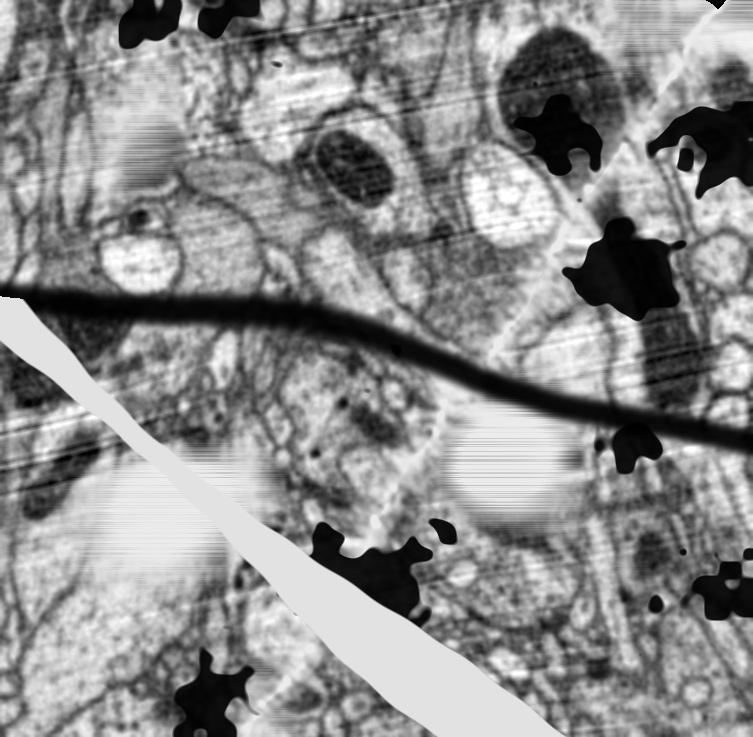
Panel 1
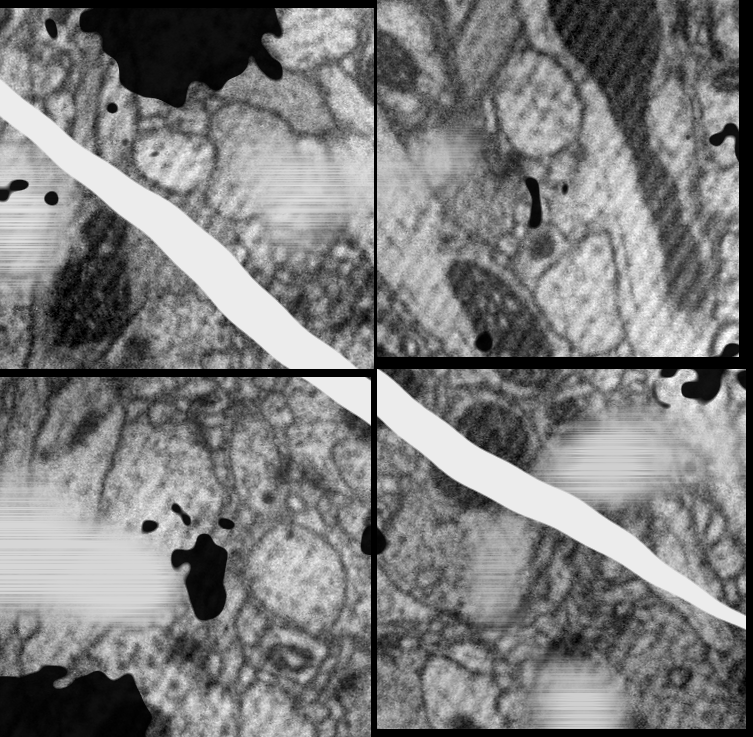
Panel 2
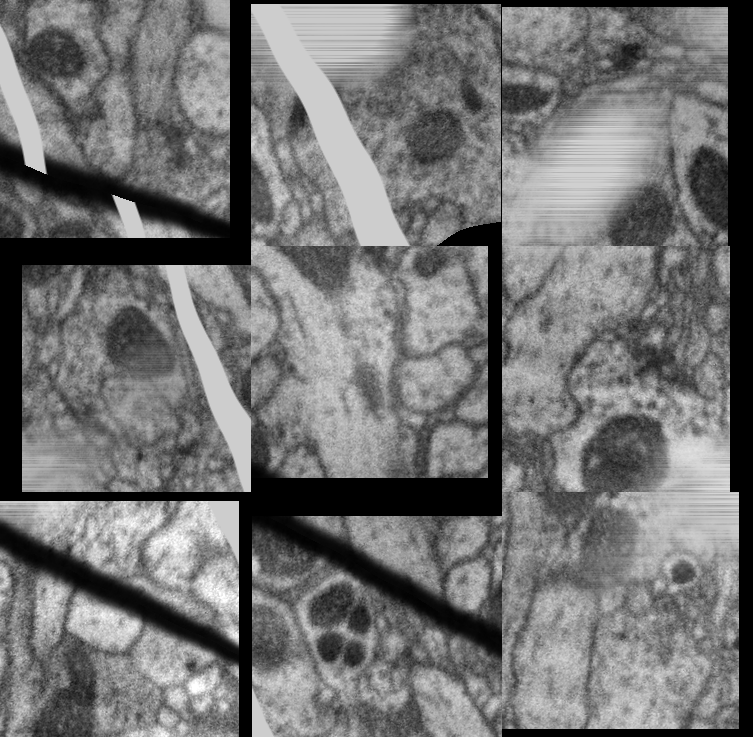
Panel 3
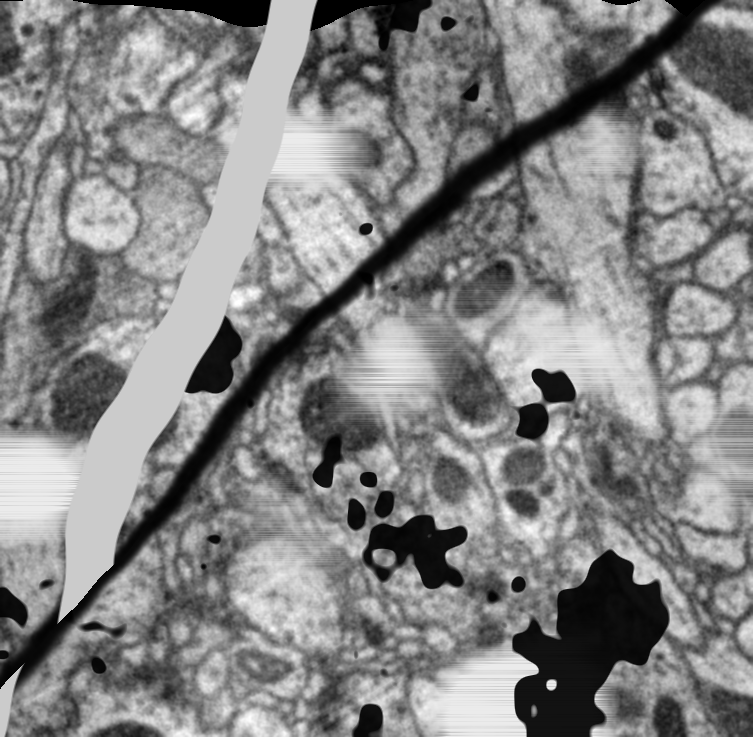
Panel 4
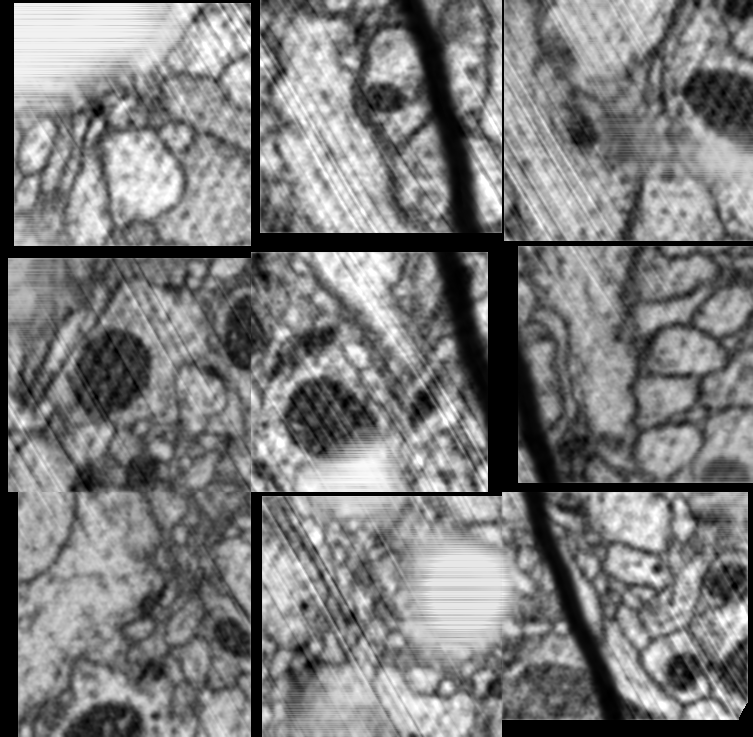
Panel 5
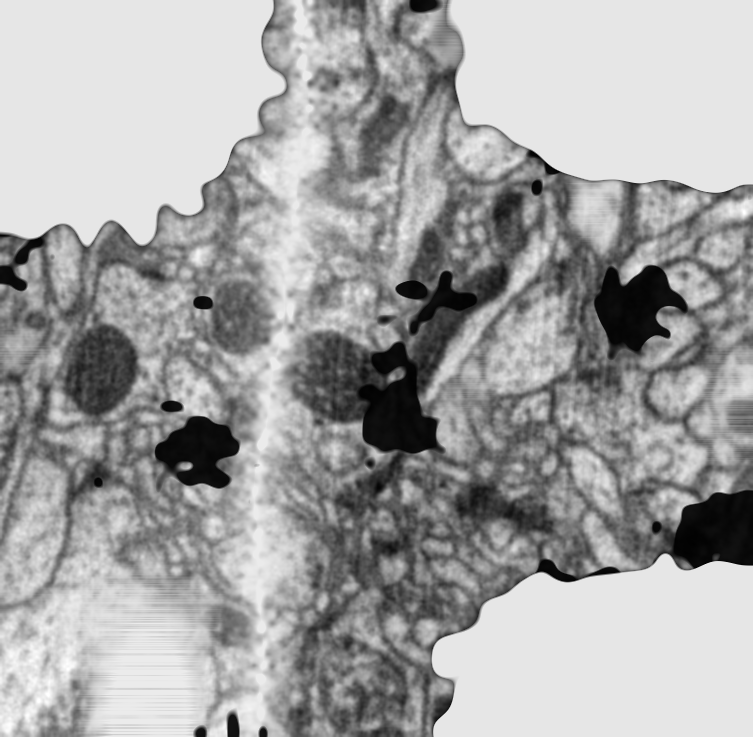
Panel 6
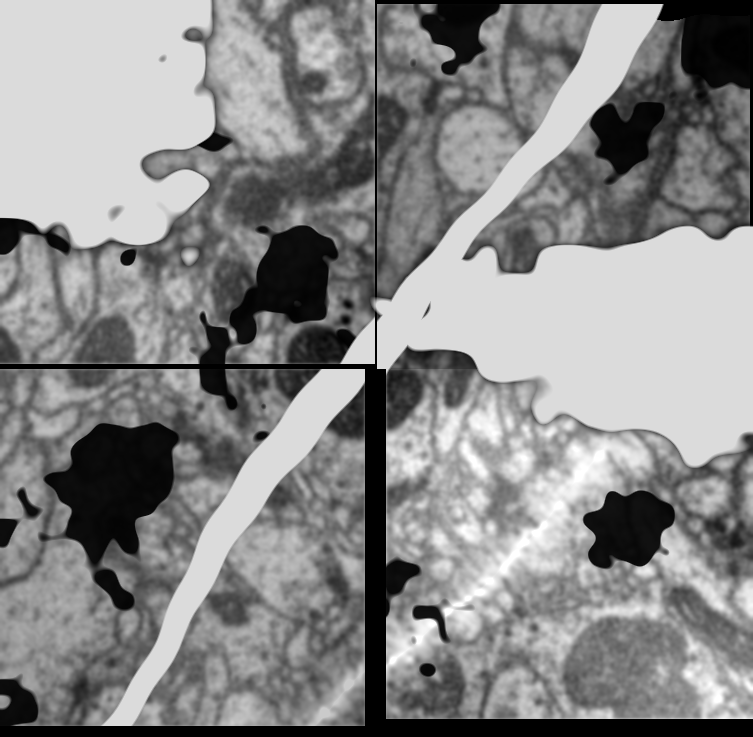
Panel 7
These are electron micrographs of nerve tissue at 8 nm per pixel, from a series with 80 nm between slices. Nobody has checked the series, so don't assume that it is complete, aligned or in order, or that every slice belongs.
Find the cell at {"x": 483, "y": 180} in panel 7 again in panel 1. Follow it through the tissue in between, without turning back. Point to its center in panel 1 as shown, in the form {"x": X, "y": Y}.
{"x": 509, "y": 201}

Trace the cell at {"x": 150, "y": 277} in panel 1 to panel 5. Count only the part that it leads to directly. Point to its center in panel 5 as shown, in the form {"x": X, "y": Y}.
{"x": 145, "y": 179}

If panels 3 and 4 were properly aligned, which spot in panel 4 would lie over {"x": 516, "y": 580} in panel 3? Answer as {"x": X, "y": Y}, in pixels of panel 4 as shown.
{"x": 1, "y": 414}

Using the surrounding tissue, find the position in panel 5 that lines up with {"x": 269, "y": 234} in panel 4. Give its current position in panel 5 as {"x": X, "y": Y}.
{"x": 283, "y": 182}

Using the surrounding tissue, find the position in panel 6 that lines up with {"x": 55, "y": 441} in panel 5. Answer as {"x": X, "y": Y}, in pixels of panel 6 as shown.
{"x": 60, "y": 438}

